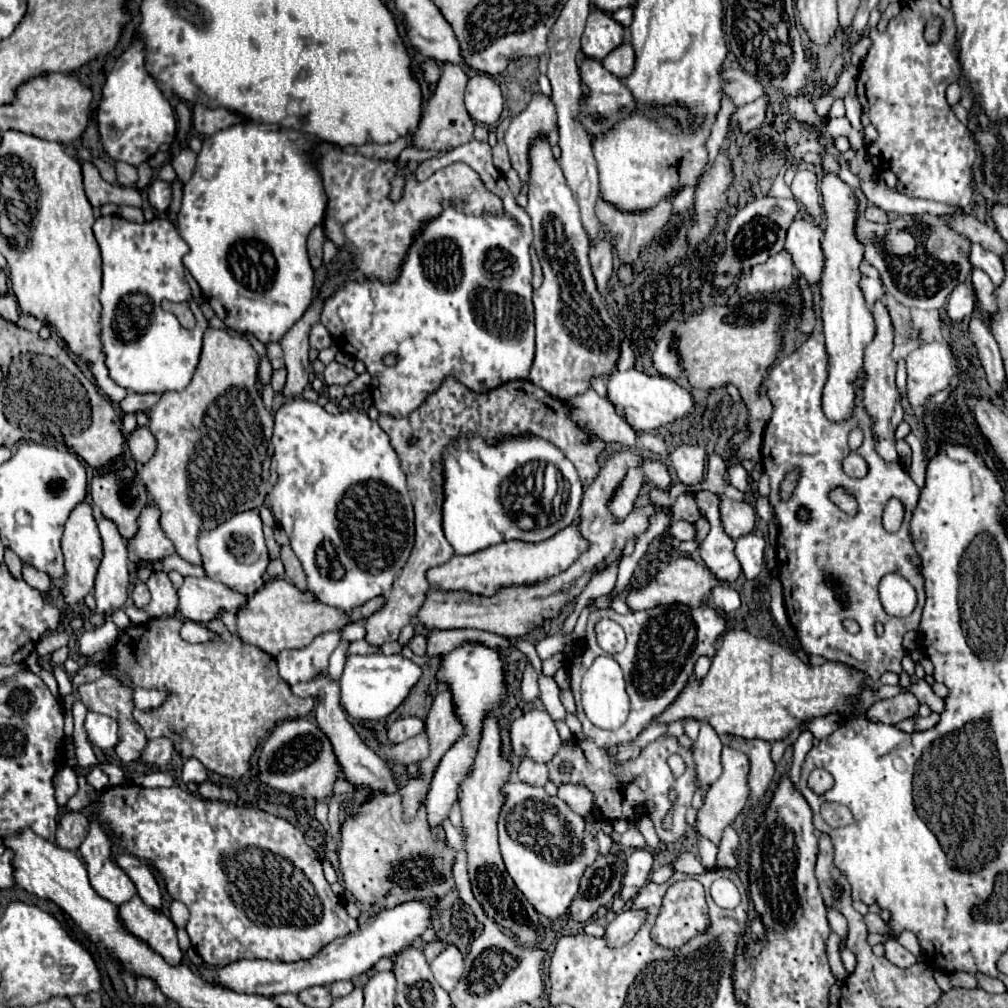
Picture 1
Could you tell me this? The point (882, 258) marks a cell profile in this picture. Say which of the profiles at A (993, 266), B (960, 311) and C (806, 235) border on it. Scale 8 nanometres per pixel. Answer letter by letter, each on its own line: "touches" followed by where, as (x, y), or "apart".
A: touches (969, 253)
B: touches (953, 289)
C: apart

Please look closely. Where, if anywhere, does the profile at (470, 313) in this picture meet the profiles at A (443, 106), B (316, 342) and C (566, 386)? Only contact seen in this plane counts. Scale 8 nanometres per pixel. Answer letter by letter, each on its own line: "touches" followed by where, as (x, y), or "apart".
A: touches (458, 146)
B: touches (328, 330)
C: touches (535, 333)

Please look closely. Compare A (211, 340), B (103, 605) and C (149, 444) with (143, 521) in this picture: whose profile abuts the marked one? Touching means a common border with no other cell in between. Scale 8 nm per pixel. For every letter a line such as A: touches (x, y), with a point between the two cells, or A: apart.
A: touches (162, 528)
B: touches (127, 552)
C: apart

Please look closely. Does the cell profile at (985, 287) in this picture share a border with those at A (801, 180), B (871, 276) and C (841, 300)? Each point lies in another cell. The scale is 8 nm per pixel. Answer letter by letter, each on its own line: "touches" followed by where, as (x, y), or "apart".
A: apart
B: apart
C: apart

